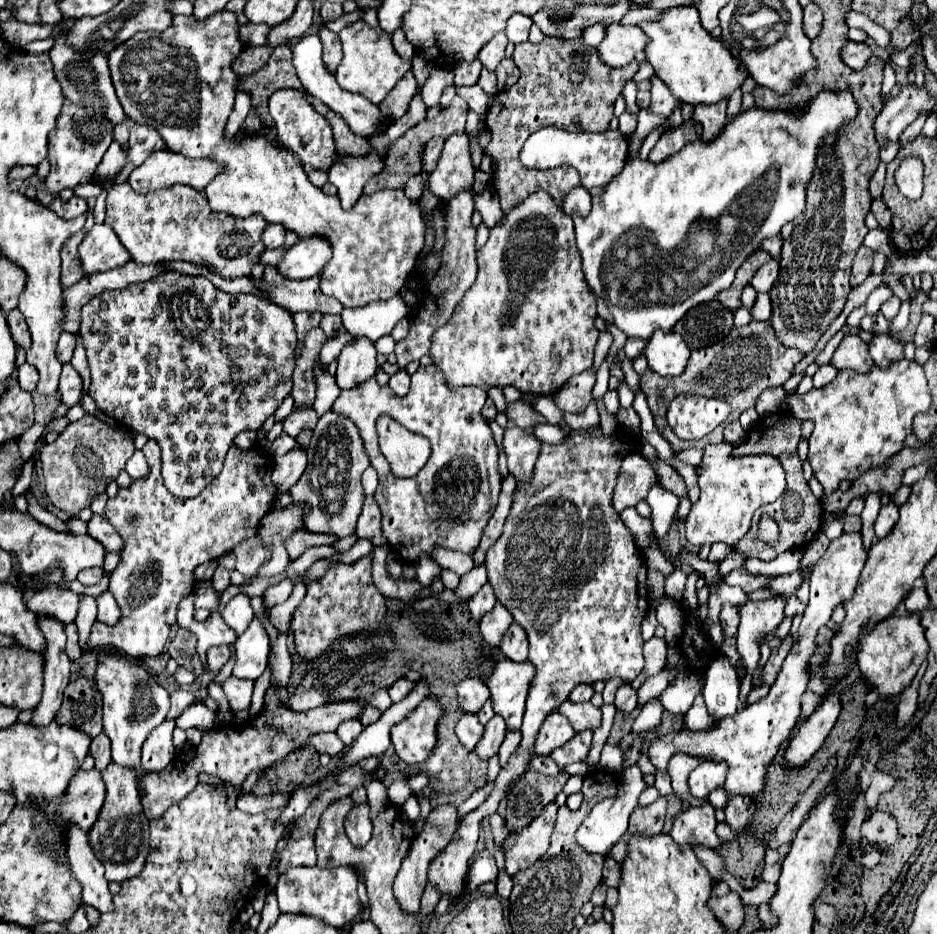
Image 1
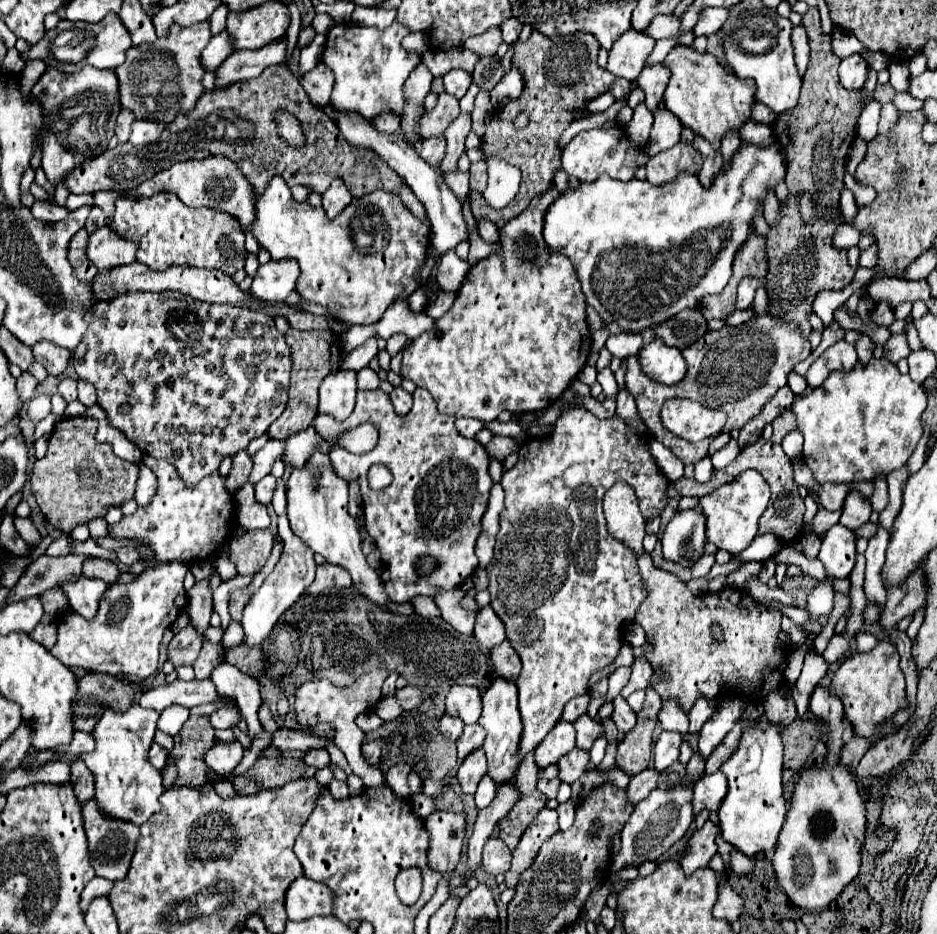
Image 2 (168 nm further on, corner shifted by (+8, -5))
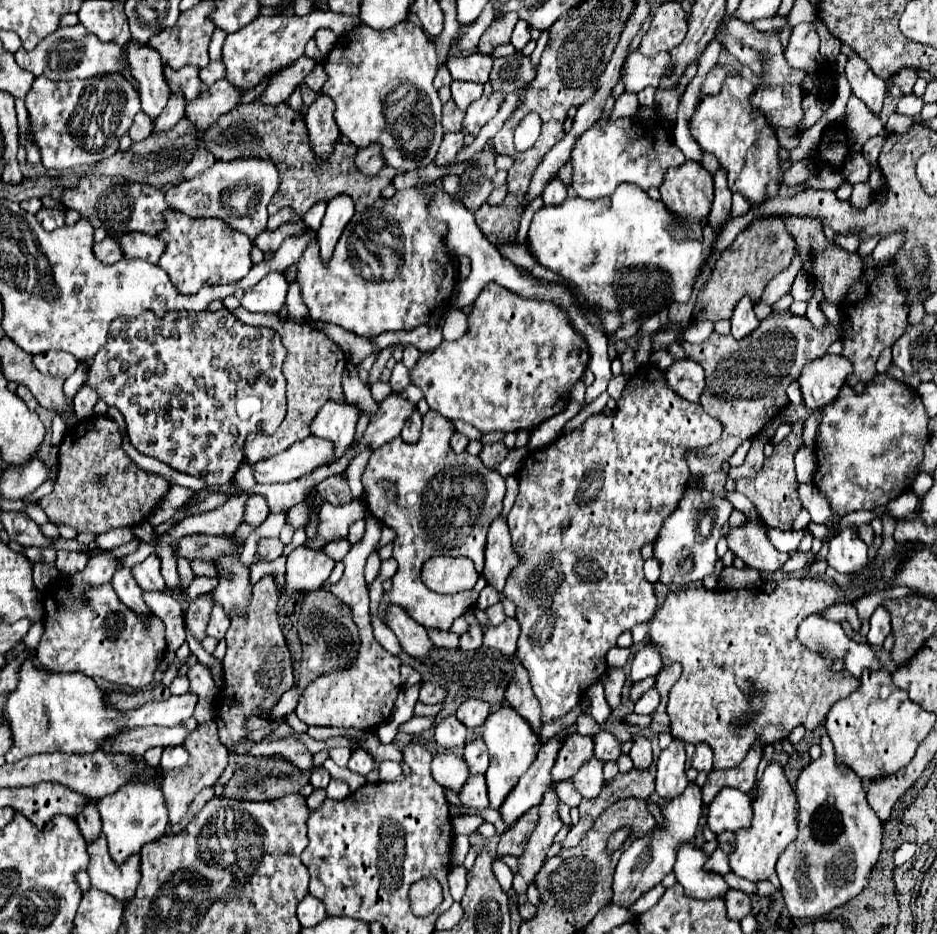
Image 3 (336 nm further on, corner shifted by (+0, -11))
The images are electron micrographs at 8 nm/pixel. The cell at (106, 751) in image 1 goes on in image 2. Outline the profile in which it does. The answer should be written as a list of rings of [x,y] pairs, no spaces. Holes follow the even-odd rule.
[[[77,761],[77,765],[71,765],[69,783],[73,785],[73,791],[77,795],[79,805],[85,805],[87,801],[91,801],[91,797],[93,797],[93,775],[89,773],[89,769],[85,769],[85,765],[81,765],[81,761]]]

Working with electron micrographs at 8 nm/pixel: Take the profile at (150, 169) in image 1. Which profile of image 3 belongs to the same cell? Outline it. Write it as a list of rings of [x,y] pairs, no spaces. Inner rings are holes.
[[[239,157],[233,161],[215,161],[213,167],[173,185],[165,191],[169,207],[187,213],[189,217],[219,217],[235,231],[249,235],[255,241],[267,229],[267,203],[279,187],[273,161],[259,157]]]

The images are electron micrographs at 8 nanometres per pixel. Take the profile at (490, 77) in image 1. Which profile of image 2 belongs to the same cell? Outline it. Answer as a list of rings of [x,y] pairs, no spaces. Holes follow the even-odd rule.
[[[493,55],[493,57],[483,57],[473,71],[473,79],[475,83],[481,87],[481,91],[491,91],[503,77],[505,69],[501,65],[501,57]]]

